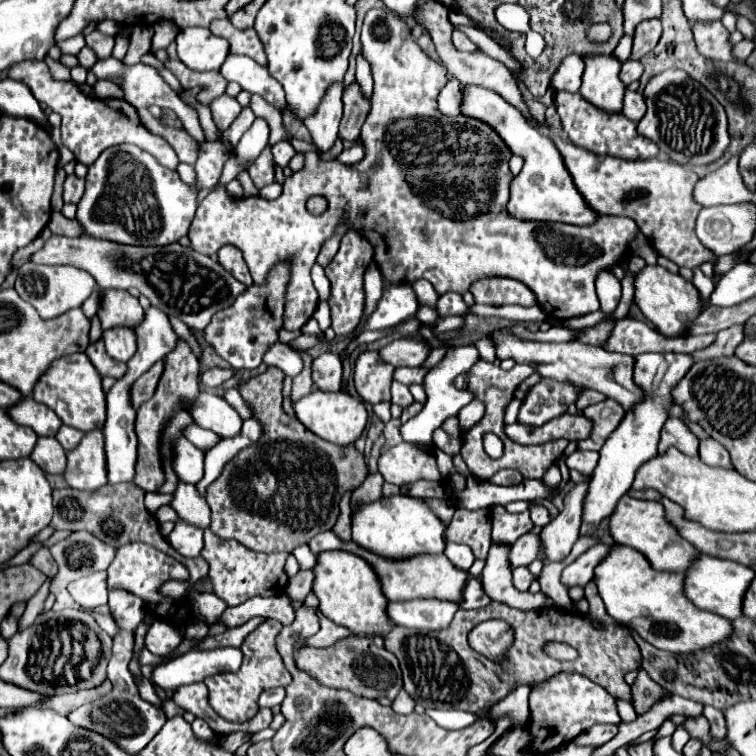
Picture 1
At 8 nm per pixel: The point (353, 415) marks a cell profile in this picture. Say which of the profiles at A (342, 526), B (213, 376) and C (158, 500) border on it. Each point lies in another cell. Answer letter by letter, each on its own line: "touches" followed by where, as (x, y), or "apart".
A: apart
B: apart
C: apart

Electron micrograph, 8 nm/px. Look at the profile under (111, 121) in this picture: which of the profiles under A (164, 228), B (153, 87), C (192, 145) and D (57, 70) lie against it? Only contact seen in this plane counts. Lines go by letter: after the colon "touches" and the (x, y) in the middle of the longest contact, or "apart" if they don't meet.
A: touches (139, 147)
B: touches (130, 103)
C: touches (158, 135)
D: touches (52, 75)

